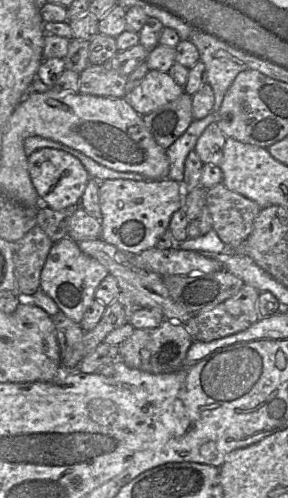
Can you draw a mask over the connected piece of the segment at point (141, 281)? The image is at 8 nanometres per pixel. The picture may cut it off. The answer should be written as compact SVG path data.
M101 238L82 240L77 242L77 244L84 254L99 261L108 270L109 274L116 278L120 290L130 293L139 308L158 309L165 320L180 324L185 324L192 317L170 297L162 276L141 269L130 262L130 256L134 254L122 251Z

